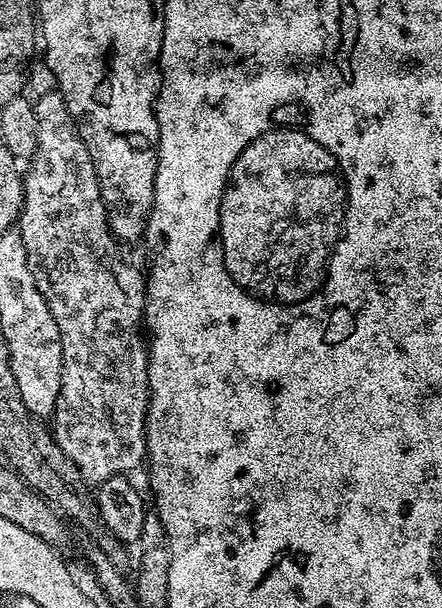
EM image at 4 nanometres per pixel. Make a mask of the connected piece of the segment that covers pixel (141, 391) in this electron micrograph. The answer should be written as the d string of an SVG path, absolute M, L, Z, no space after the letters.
M58 90L44 92L40 97L35 97L34 107L38 118L38 146L35 154L32 155L30 163L27 165L27 168L29 167L28 172L26 168L22 176L24 182L24 208L20 212L18 229L26 246L28 264L33 272L34 282L37 284L42 298L49 304L54 321L58 324L58 329L61 330L62 346L64 347L61 392L60 397L57 399L56 410L50 419L50 431L55 436L58 446L62 446L62 450L70 458L70 462L74 462L74 466L78 466L84 481L90 486L99 486L105 484L112 476L132 474L132 471L139 464L141 467L146 460L148 443L144 437L144 423L148 417L148 354L145 345L140 345L139 340L140 328L142 332L142 321L145 319L146 276L141 269L139 272L138 269L131 268L124 261L123 254L120 253L119 246L121 247L121 245L118 243L117 237L113 236L112 228L108 225L108 211L102 202L98 174L94 170L90 150L86 150L86 146L82 142L80 132L76 129L76 123L72 120L70 110L64 101L64 96Z

